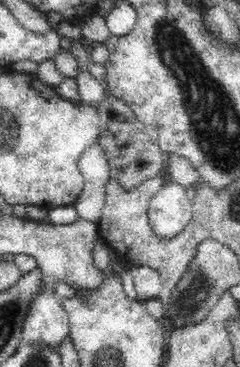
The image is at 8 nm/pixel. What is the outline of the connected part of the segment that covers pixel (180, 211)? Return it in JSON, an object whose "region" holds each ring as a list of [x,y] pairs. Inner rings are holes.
{"region":[[[177,182],[165,184],[149,204],[149,222],[161,240],[175,238],[193,214],[193,200],[187,198],[187,188]]]}

